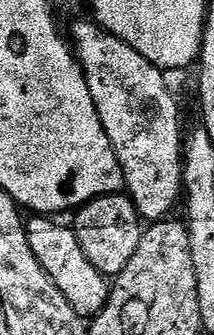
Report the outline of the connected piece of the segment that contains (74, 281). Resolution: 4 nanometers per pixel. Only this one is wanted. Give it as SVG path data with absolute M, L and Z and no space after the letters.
M34 215L31 218L26 221L26 234L36 259L40 259L44 271L48 271L48 275L54 280L56 287L60 287L60 291L64 291L68 303L72 303L74 310L83 319L97 317L110 299L112 285L108 277L97 270L81 250L73 228L66 226L65 229L64 226L54 222L57 220L46 215Z

